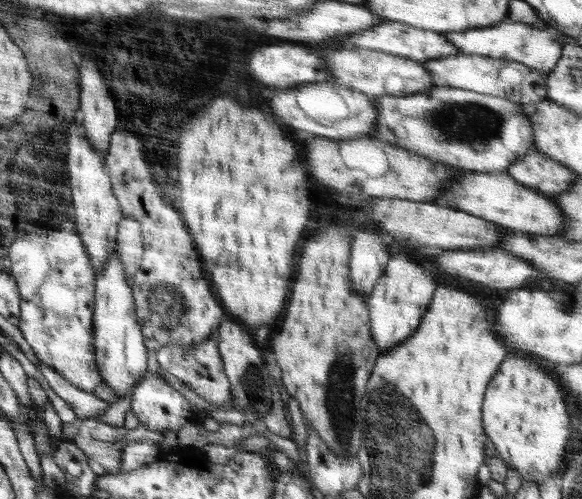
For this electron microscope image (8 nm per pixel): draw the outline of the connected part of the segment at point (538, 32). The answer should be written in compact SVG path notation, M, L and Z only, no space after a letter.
M510 18L494 26L444 32L444 34L458 48L459 53L502 58L506 61L514 60L546 74L554 69L556 62L562 55L562 43L560 43L562 32L555 31L550 26L534 27Z

